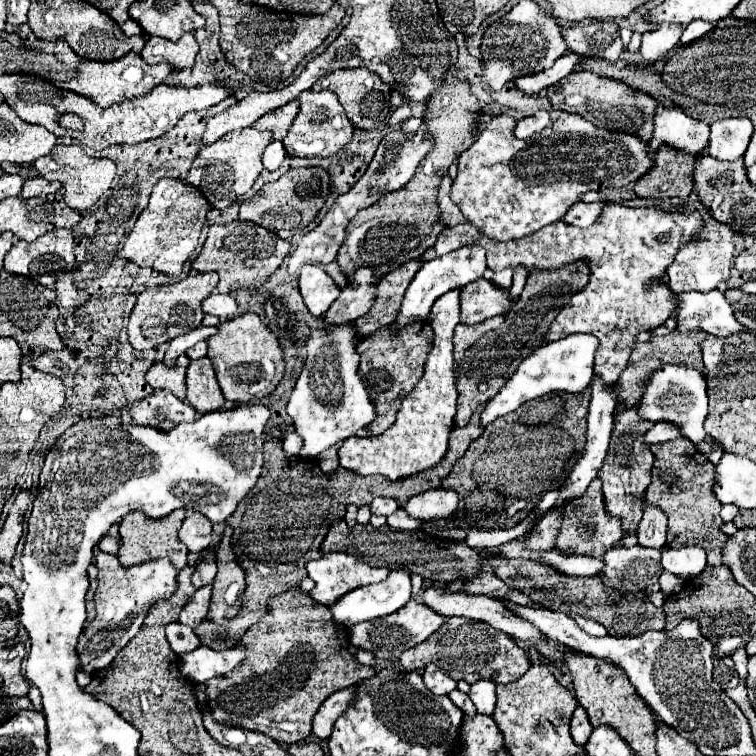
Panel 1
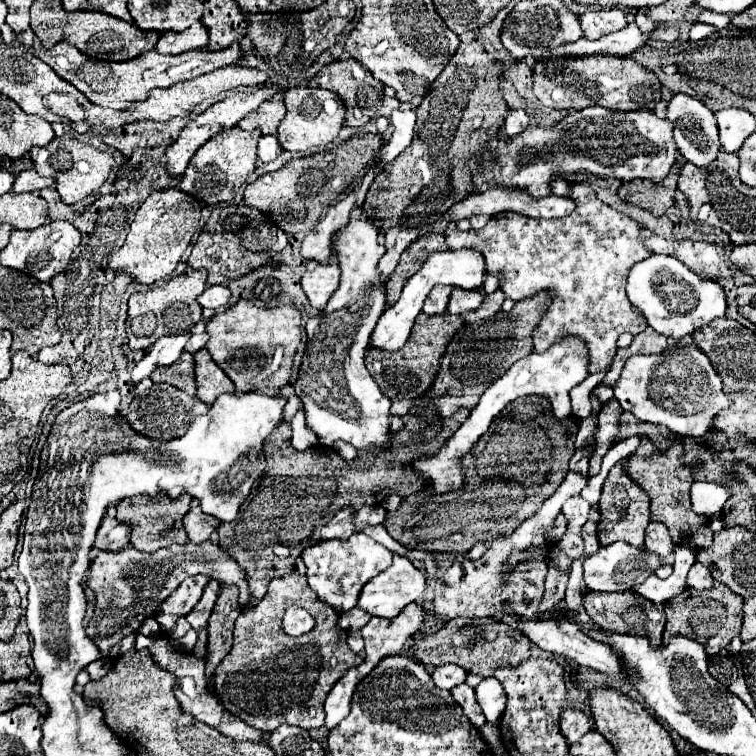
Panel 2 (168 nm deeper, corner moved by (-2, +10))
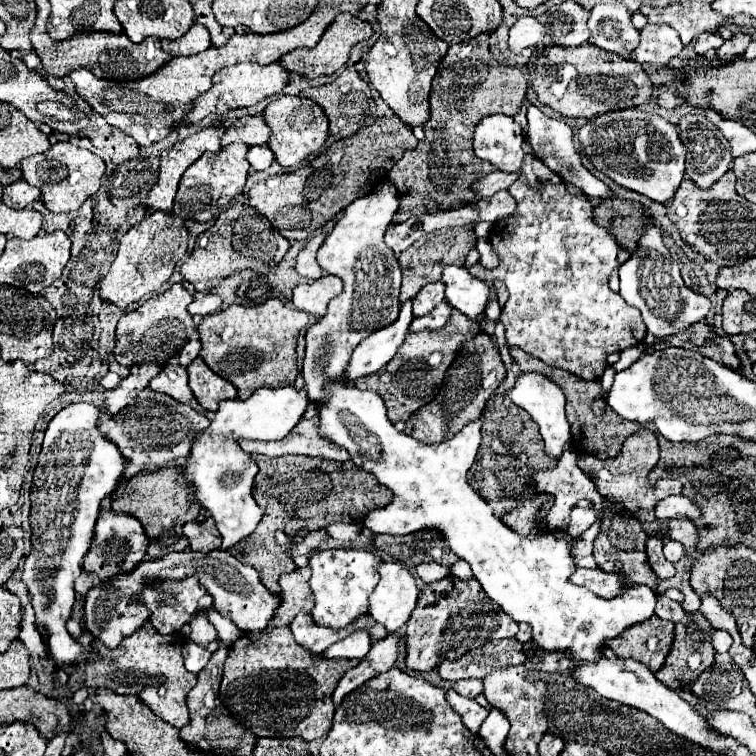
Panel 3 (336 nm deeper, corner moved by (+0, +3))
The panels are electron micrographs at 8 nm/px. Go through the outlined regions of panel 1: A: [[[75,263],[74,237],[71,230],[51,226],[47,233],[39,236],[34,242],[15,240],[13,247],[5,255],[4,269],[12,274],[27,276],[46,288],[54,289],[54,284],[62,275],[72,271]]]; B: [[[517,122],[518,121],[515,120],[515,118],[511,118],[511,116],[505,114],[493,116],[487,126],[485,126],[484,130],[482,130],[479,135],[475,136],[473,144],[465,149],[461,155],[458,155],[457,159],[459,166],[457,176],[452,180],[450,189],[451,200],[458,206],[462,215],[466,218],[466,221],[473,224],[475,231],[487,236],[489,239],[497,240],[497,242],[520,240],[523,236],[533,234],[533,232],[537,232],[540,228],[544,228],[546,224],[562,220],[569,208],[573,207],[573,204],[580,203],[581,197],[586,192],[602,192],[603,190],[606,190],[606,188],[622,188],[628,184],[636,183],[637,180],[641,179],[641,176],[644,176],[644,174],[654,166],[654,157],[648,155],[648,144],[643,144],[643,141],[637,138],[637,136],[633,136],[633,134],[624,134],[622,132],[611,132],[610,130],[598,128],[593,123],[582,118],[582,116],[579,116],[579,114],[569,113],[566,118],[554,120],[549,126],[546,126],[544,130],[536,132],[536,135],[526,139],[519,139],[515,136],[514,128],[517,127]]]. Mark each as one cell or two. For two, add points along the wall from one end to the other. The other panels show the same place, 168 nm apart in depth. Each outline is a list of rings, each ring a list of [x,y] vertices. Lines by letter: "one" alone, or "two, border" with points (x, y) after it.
A: one
B: one

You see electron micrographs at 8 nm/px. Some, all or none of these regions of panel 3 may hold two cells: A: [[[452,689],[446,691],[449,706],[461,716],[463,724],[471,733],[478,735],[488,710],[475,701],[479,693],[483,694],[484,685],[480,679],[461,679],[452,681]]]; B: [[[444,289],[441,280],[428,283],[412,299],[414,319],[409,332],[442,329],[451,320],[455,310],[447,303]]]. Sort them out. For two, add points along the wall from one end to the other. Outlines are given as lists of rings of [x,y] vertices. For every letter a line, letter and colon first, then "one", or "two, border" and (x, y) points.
A: two, border (452, 687), (458, 694), (474, 698)
B: two, border (445, 300), (441, 300), (425, 314), (414, 317)

